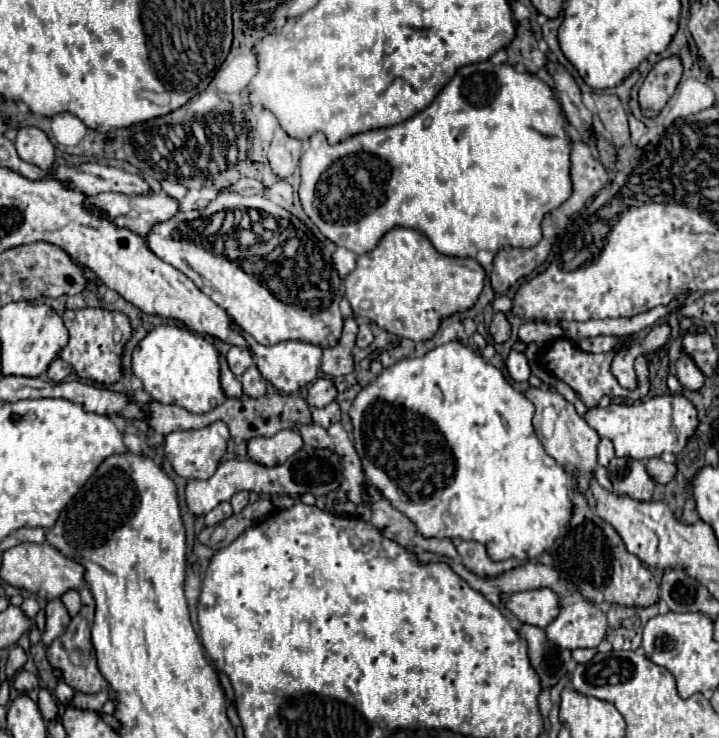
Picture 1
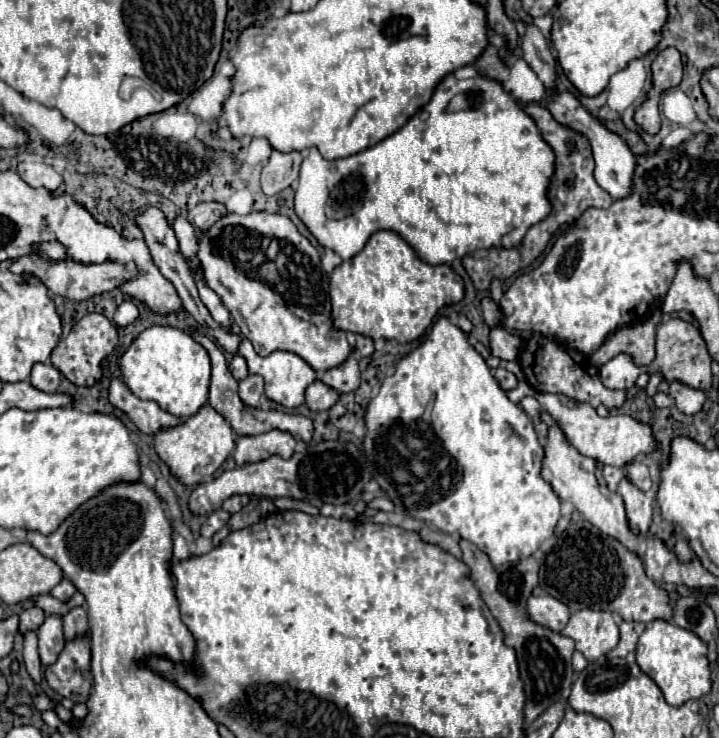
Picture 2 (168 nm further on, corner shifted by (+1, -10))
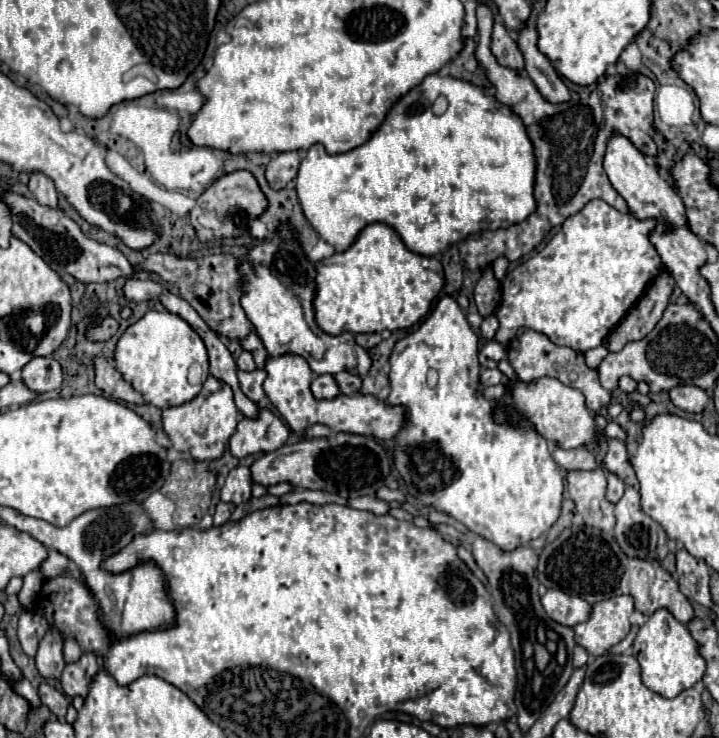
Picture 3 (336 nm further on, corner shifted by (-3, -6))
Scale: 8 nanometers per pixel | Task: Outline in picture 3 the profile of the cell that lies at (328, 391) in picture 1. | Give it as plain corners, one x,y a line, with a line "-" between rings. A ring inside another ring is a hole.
321,374
321,376
315,376
313,382
311,382
311,392
317,400
331,400
335,396
341,394
339,386
335,384
333,376
331,374

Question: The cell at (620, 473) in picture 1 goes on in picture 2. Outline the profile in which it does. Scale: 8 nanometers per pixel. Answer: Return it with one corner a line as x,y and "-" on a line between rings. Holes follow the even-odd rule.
627,478
621,480
617,492
621,494
625,502
625,512
627,512
627,522
629,522
631,532
645,536
649,532
651,518
653,518
653,498
637,490

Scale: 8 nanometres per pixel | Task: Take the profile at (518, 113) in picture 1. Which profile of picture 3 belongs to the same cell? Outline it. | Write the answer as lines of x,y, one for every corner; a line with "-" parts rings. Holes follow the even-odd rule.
431,74
419,86
409,90
389,110
385,122
379,126
377,132
373,132
373,136
363,146
349,150
345,154
331,156
325,152
325,148
321,144
313,144
309,148
305,160
301,162
301,168
297,174
297,196
299,196
299,204
301,204
303,214
309,220
309,224
335,250
345,250
345,246
349,246
349,242
353,242
353,238
357,238
357,230
361,230
361,226
369,226
369,222
385,222
387,226
393,226
397,230
397,234
401,236
401,240
405,242
405,246
409,250
413,250
421,256
439,256
453,244
459,244
461,240
465,240
473,234
479,234
489,228
513,226
517,222
523,222
529,214
533,214
533,210
537,210
537,202
533,198
533,170
537,170
537,162
533,162
533,142
529,142
529,136
525,134
525,124
521,122
521,118
517,118
517,114
513,114
513,110
509,110
509,106
501,106
501,102
497,102
493,96
485,94
481,88
477,88
475,84
471,84
467,80
-
441,94
445,94
449,98
449,108
443,116
435,116
431,106
437,100
437,96
441,96

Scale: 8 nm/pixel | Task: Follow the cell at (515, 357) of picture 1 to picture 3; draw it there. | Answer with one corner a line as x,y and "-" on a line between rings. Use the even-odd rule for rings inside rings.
483,368
483,370
481,370
481,384
483,384
483,386
495,386
495,384
499,384
501,380
503,380
501,370
497,370
497,368
493,368
493,370

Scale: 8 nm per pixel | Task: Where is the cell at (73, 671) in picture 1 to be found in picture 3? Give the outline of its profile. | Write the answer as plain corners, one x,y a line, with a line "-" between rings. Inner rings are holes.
87,652
83,654
77,662
69,662
61,674
61,686
63,686
63,692
67,696
81,696
85,698
87,692
89,692
89,682
91,678
95,676
95,672
99,670
99,664
97,664
97,658
95,654

